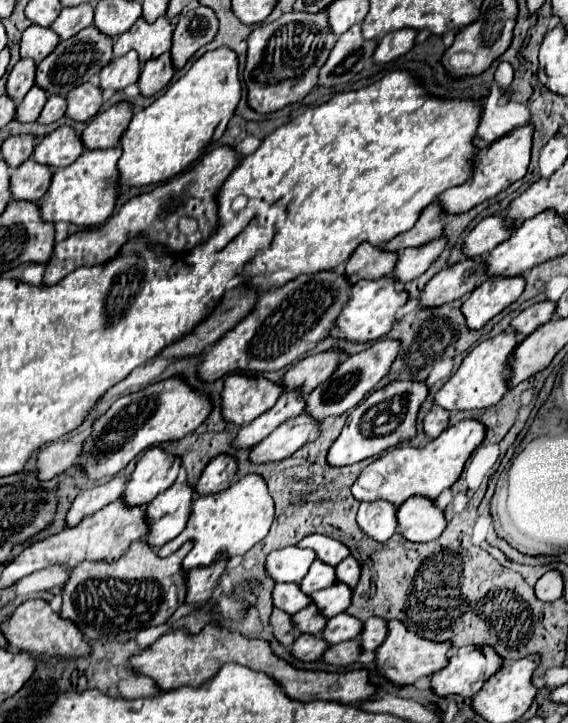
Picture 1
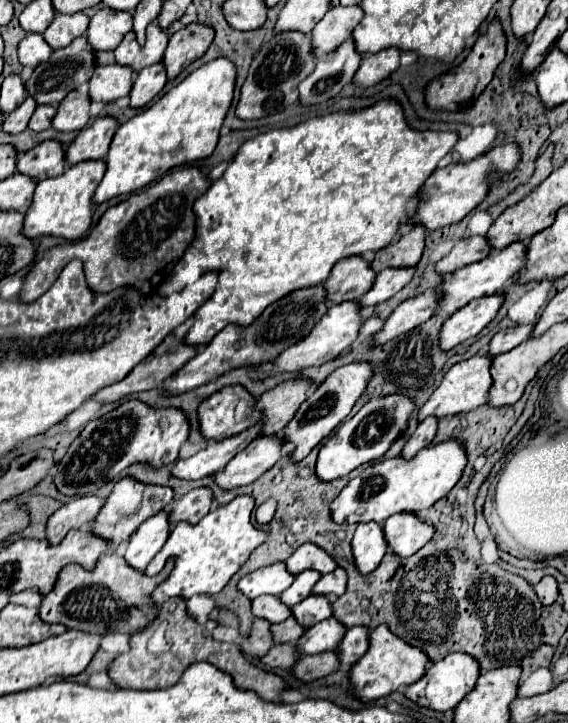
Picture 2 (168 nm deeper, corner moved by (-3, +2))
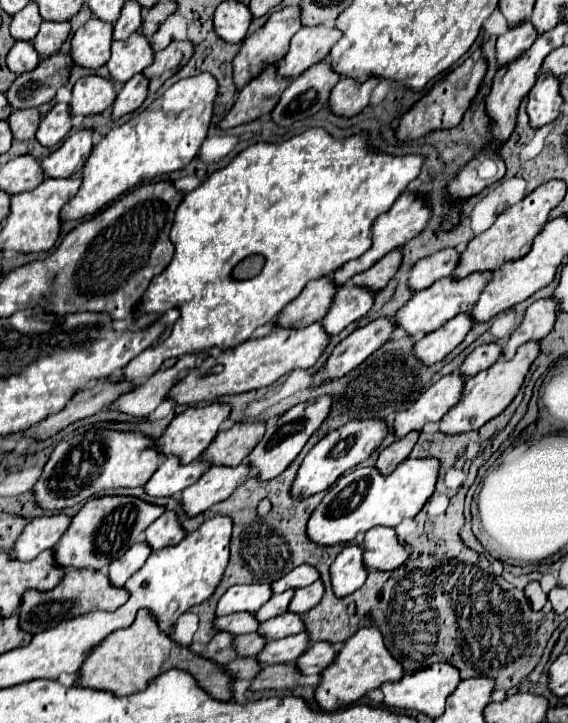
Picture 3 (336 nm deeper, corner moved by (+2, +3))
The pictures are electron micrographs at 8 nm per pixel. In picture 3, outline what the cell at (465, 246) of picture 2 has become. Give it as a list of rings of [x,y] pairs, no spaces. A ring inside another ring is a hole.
[[[443,249],[431,257],[419,259],[409,275],[409,289],[413,293],[431,287],[435,281],[449,277],[459,263],[459,253],[455,249]]]

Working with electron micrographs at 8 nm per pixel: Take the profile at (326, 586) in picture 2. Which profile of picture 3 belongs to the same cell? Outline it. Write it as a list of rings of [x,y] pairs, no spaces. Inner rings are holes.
[[[315,581],[313,585],[307,585],[303,589],[295,589],[295,595],[293,595],[287,611],[303,615],[309,609],[313,609],[321,601],[321,597],[323,597],[323,583],[321,581]]]

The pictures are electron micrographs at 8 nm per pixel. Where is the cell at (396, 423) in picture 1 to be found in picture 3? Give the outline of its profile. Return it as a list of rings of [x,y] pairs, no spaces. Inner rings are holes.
[[[379,419],[369,421],[351,421],[345,423],[341,429],[327,433],[301,461],[301,467],[297,471],[297,477],[291,485],[291,497],[295,499],[307,499],[319,491],[327,491],[345,471],[353,469],[361,461],[365,461],[383,441],[387,435],[387,425]]]

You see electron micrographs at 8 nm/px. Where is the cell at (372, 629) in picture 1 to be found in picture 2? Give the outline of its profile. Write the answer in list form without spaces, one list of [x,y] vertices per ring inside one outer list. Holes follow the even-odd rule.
[[[352,626],[352,630],[346,632],[344,640],[338,646],[340,662],[344,668],[352,666],[356,660],[360,660],[364,656],[364,652],[370,646],[368,638],[370,638],[370,630],[366,626]]]

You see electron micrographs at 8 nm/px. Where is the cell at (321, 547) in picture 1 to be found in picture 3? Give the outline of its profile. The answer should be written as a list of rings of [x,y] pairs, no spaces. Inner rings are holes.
[[[299,565],[291,573],[287,573],[285,577],[277,579],[275,583],[271,583],[271,591],[273,591],[273,595],[277,595],[277,593],[283,593],[287,589],[307,587],[307,585],[311,585],[317,579],[319,579],[319,573],[315,571],[315,567],[311,567],[311,565]]]

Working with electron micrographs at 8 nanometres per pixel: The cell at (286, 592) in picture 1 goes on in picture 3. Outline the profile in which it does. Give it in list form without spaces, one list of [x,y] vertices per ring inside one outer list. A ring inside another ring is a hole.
[[[231,613],[225,617],[217,617],[213,621],[213,627],[217,631],[227,631],[233,635],[245,635],[245,633],[255,633],[259,627],[259,621],[255,619],[253,613]]]

